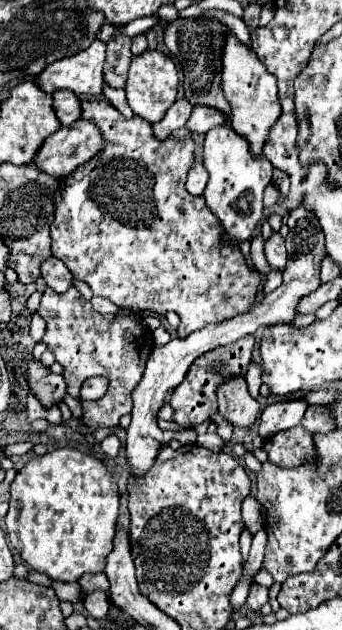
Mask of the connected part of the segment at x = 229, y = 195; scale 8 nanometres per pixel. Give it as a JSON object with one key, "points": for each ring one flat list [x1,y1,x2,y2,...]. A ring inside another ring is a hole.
{"points":[[219,125,207,131,203,165,209,171,209,183,205,187,207,207,215,213,225,229,229,243,245,241,253,235,257,223,263,219,263,189,271,183,273,165,263,155,253,155,249,141,239,137,229,125]]}

